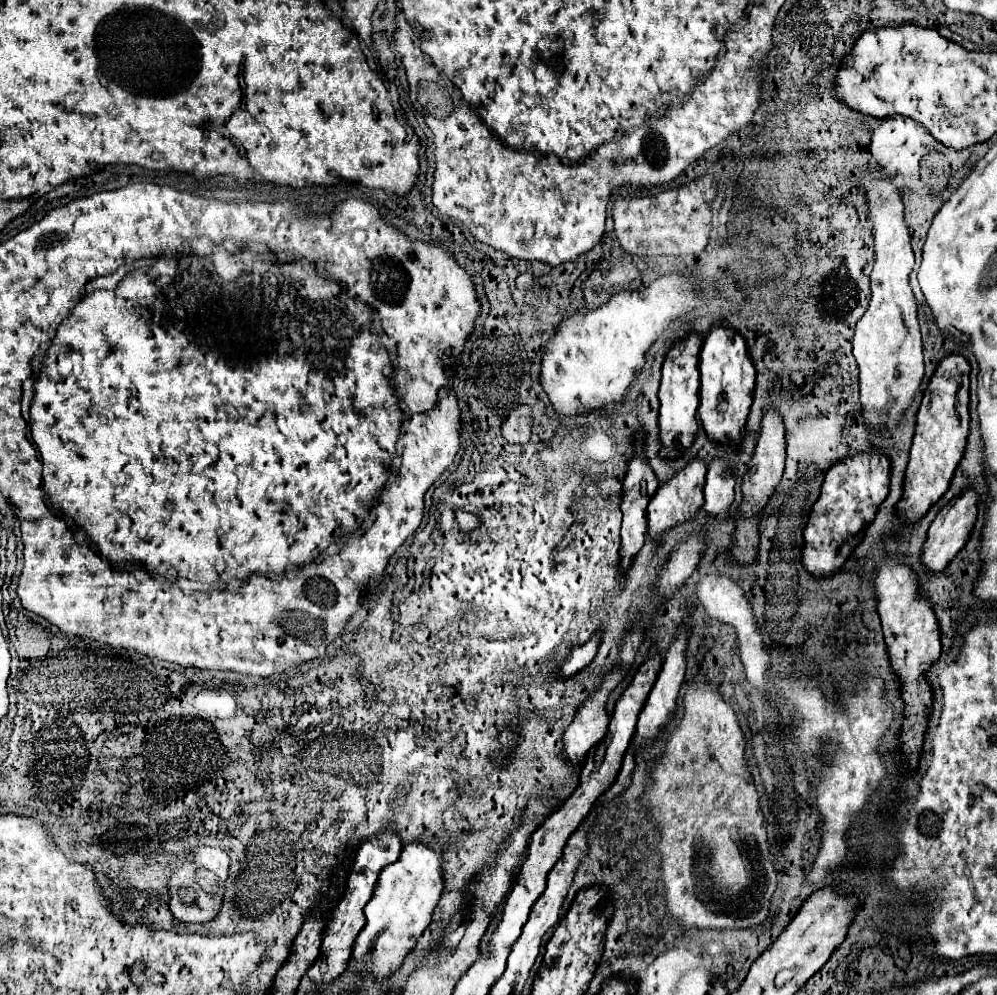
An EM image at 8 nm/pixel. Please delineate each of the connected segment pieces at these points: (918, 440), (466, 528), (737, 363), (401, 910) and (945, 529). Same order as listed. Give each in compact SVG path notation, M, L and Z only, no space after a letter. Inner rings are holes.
M947 355L935 369L929 387L923 393L923 401L917 413L917 429L915 429L915 437L913 437L913 447L911 447L911 459L907 465L907 473L905 473L905 485L903 485L903 499L901 505L897 505L901 509L901 517L905 517L905 521L917 521L917 517L923 517L923 513L929 511L929 507L933 503L937 503L941 499L941 495L949 489L949 483L953 479L953 473L957 469L957 465L963 459L965 447L967 447L967 435L969 435L969 373L971 373L971 365L963 355Z
M461 509L455 511L455 519L457 519L457 525L459 525L461 533L471 533L473 529L477 529L481 525L481 519L477 515L461 511Z
M727 323L713 325L699 353L699 371L701 371L699 417L703 421L703 429L715 441L739 443L751 409L755 375L757 375L745 337Z
M421 841L405 843L399 861L381 871L377 893L373 893L373 901L365 907L367 925L353 947L353 961L365 963L351 963L351 969L371 971L379 979L387 979L393 971L397 971L405 955L415 947L419 935L431 923L431 913L439 903L443 887L443 853Z
M971 487L965 489L961 495L953 497L953 501L949 501L935 517L933 525L929 527L927 533L927 541L925 541L925 549L923 549L923 563L931 569L931 571L941 571L945 569L945 565L961 551L961 547L967 543L969 533L977 521L977 505L979 505L981 497L977 491L973 491Z

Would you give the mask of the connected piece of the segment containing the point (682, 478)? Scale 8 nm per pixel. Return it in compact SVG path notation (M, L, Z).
M693 457L693 459L683 467L683 471L675 473L669 481L665 481L665 483L657 489L653 501L651 501L649 507L647 507L649 535L651 535L653 539L659 539L659 535L661 535L663 531L667 531L669 527L673 527L673 525L677 525L677 523L681 523L681 521L691 519L691 517L697 513L697 509L703 505L705 473L707 473L707 465L703 463L703 459Z

